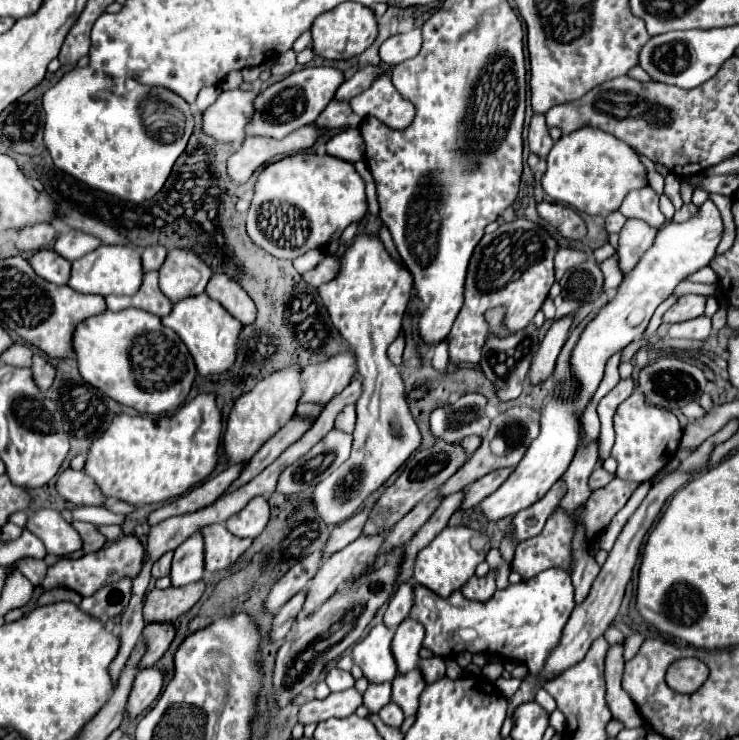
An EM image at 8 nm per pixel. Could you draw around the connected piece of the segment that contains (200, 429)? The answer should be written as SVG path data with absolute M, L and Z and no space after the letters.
M199 394L195 396L191 402L183 404L177 412L173 414L167 414L167 416L161 416L161 418L153 418L153 416L129 416L129 414L119 414L113 418L111 422L111 428L107 428L99 438L95 438L89 446L89 452L87 452L87 462L85 462L85 468L83 472L87 476L91 476L95 480L95 484L101 488L101 492L105 496L113 496L117 500L123 500L127 504L133 504L133 506L143 506L143 504L159 504L159 502L167 502L167 500L173 500L181 494L185 494L189 488L193 488L197 482L203 482L215 468L217 464L217 448L219 448L219 438L221 438L221 412L217 410L215 406L215 396L213 394Z

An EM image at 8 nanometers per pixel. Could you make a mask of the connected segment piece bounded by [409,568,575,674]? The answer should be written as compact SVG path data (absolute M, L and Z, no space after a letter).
M557 568L557 570L545 570L529 582L519 582L519 584L511 584L507 590L497 590L493 594L493 598L489 598L487 602L469 602L467 598L463 598L463 594L459 590L455 590L447 598L441 598L435 592L431 592L429 588L425 588L421 584L413 584L413 608L409 612L409 618L417 620L425 626L423 646L429 648L435 656L451 656L451 650L453 652L469 650L471 654L481 652L481 654L495 656L499 660L521 662L529 668L531 674L539 674L545 668L545 662L547 662L547 656L551 654L551 650L561 642L563 628L565 628L573 608L575 608L575 594L573 594L569 574L561 568Z

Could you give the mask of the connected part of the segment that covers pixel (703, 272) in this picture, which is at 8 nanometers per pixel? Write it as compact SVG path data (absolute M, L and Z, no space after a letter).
M705 266L705 268L701 268L699 272L689 274L687 280L691 280L691 282L715 282L715 280L717 280L717 274L715 274L709 266Z

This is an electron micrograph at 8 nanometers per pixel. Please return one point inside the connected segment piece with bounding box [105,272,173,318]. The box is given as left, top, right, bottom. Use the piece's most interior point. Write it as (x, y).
(150, 298)

